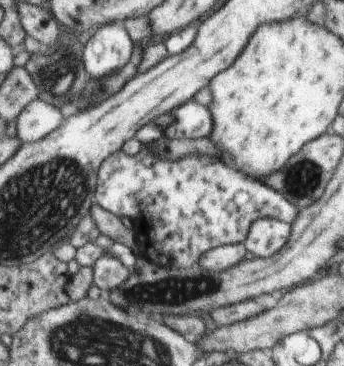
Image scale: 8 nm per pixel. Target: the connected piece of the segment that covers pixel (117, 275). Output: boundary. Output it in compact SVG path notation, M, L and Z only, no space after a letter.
M111 254L101 256L93 265L94 284L103 291L103 294L109 294L112 289L118 288L131 272L119 258Z

